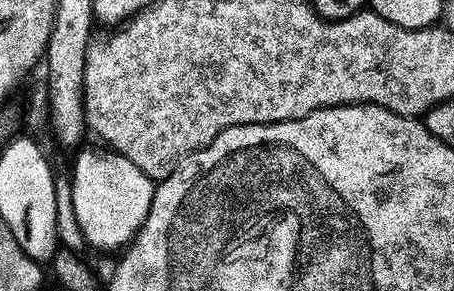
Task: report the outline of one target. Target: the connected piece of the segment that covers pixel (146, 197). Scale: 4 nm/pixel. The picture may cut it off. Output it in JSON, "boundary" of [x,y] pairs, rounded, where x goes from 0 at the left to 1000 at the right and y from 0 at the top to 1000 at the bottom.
{"boundary":[[[244,509],[220,515],[165,519],[167,560],[159,570],[159,735],[167,746],[167,777],[185,801],[185,818],[211,859],[256,859],[280,849],[306,797],[308,777],[330,729],[335,677],[346,646],[346,629],[304,564],[278,550],[278,536],[258,529]]]}

